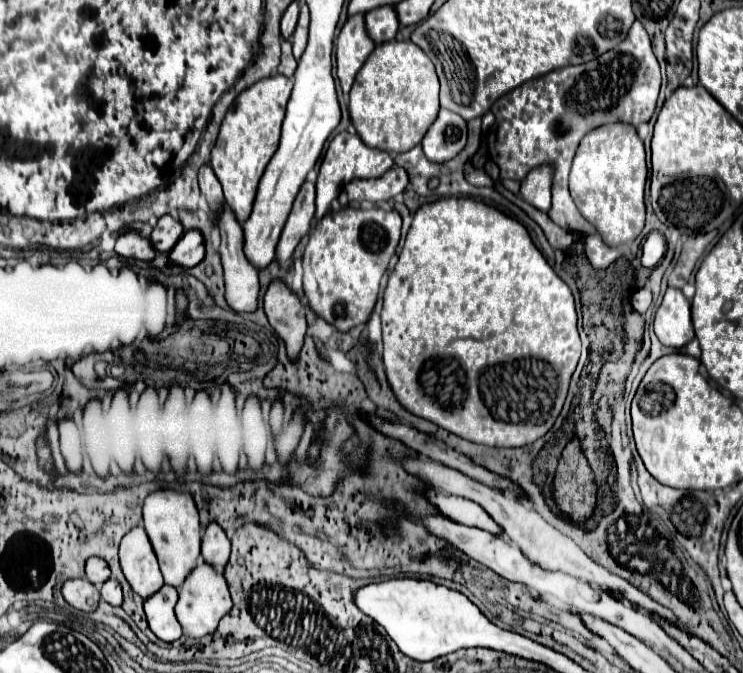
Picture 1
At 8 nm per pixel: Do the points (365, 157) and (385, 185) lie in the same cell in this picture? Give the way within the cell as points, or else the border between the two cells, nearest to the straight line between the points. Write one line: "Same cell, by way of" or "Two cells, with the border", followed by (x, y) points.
Two cells, with the border (345, 189), (351, 181), (380, 178), (380, 176), (383, 176), (390, 168), (395, 166)

